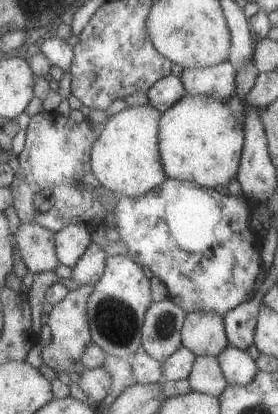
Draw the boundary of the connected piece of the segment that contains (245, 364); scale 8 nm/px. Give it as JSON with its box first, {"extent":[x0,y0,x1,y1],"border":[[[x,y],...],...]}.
{"extent":[217,344,258,386],"border":[[[230,344],[217,358],[229,385],[245,386],[258,372],[255,361],[248,351],[232,347]]]}

